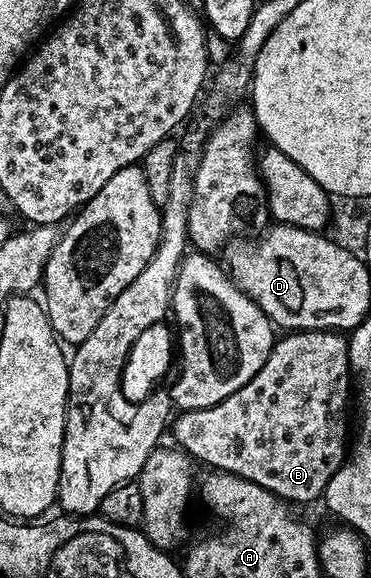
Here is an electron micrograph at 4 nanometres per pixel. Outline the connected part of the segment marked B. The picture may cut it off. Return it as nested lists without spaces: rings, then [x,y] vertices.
[[[294,330],[283,336],[286,336],[283,340],[275,339],[264,366],[236,394],[216,406],[179,411],[173,417],[172,432],[174,428],[173,443],[199,465],[236,474],[256,486],[264,486],[279,500],[298,505],[317,496],[319,499],[332,474],[348,459],[346,407],[352,404],[350,346],[347,337],[338,330]]]

